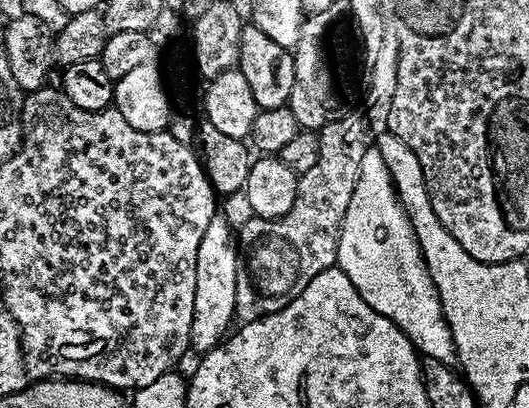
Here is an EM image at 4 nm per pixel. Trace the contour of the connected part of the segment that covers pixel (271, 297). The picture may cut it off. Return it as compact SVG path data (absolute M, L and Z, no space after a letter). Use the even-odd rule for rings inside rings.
M393 32L384 33L381 52L377 52L377 60L373 63L371 77L357 103L350 112L330 122L318 131L319 151L317 162L309 172L299 175L297 184L297 200L293 200L293 208L280 218L248 217L248 222L237 230L238 266L236 268L236 304L234 317L240 323L252 322L263 318L266 314L277 312L285 305L285 300L299 293L317 272L328 270L336 265L337 248L339 247L339 230L343 226L343 217L349 208L349 200L353 196L353 188L361 172L361 160L365 160L365 152L374 146L380 138L388 133L387 121L389 108L393 108L393 95L397 92L397 64L399 63L399 41Z

